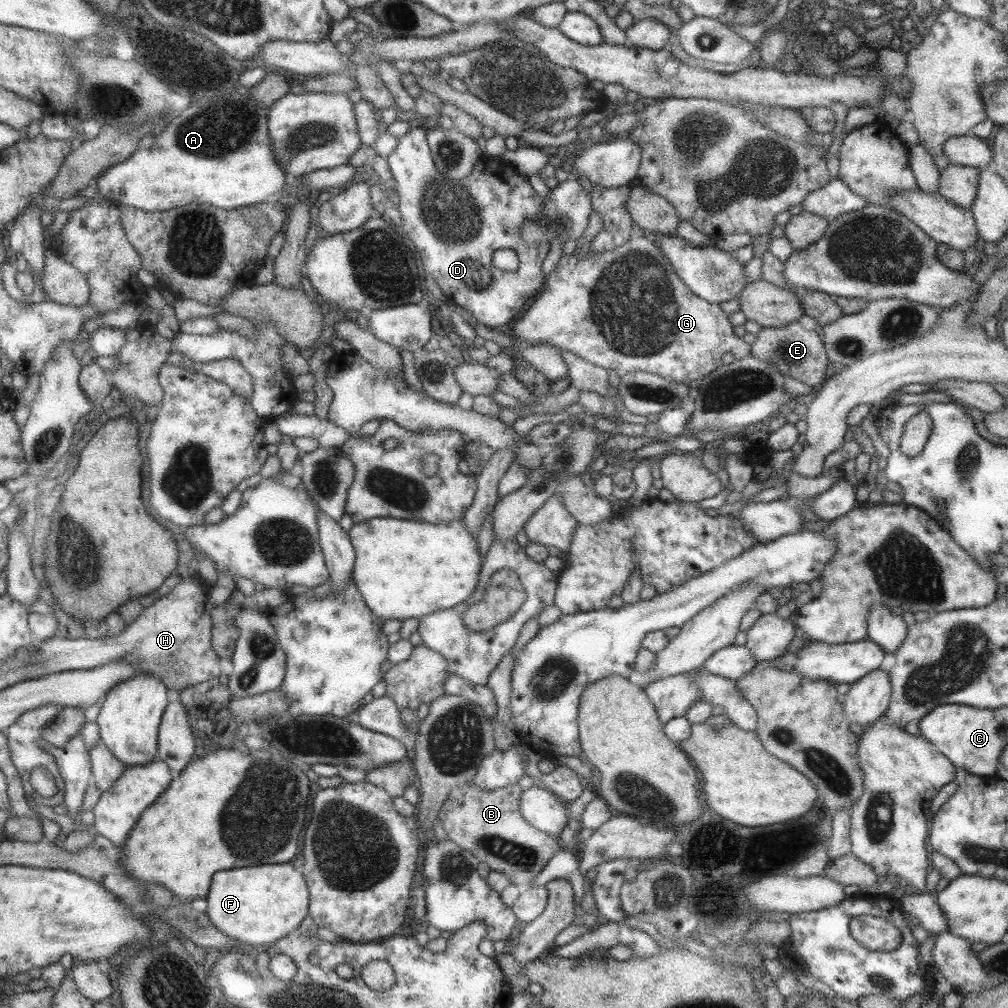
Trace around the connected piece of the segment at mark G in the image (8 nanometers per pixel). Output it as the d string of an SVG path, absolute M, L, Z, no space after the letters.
M641 235L635 240L627 240L623 245L617 248L603 252L597 255L587 254L586 258L579 258L576 260L575 255L562 255L557 262L553 271L546 276L546 284L544 289L533 298L528 306L525 307L522 313L523 316L519 320L515 320L515 326L511 326L509 337L516 338L517 342L524 346L529 344L541 345L542 342L547 342L562 350L567 350L570 353L576 354L587 362L591 362L595 366L605 368L605 370L614 370L618 375L629 374L630 372L646 372L656 374L659 377L669 379L674 382L681 382L688 384L692 380L700 382L705 376L713 372L720 364L722 364L721 357L723 352L730 352L735 359L741 359L743 354L750 352L750 344L743 341L742 338L736 337L733 334L733 327L729 323L729 316L721 311L719 304L710 304L698 298L694 293L691 293L687 286L683 284L681 279L671 266L669 261L663 257L663 253L659 251L659 246L656 246L649 235Z

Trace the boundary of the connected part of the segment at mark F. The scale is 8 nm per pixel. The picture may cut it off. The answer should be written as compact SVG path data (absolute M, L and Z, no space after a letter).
M289 863L265 864L258 866L245 866L245 868L231 868L219 870L211 877L209 890L205 895L207 902L206 913L211 924L233 940L243 944L267 944L279 941L288 932L296 930L299 923L308 914L308 888L302 876Z

